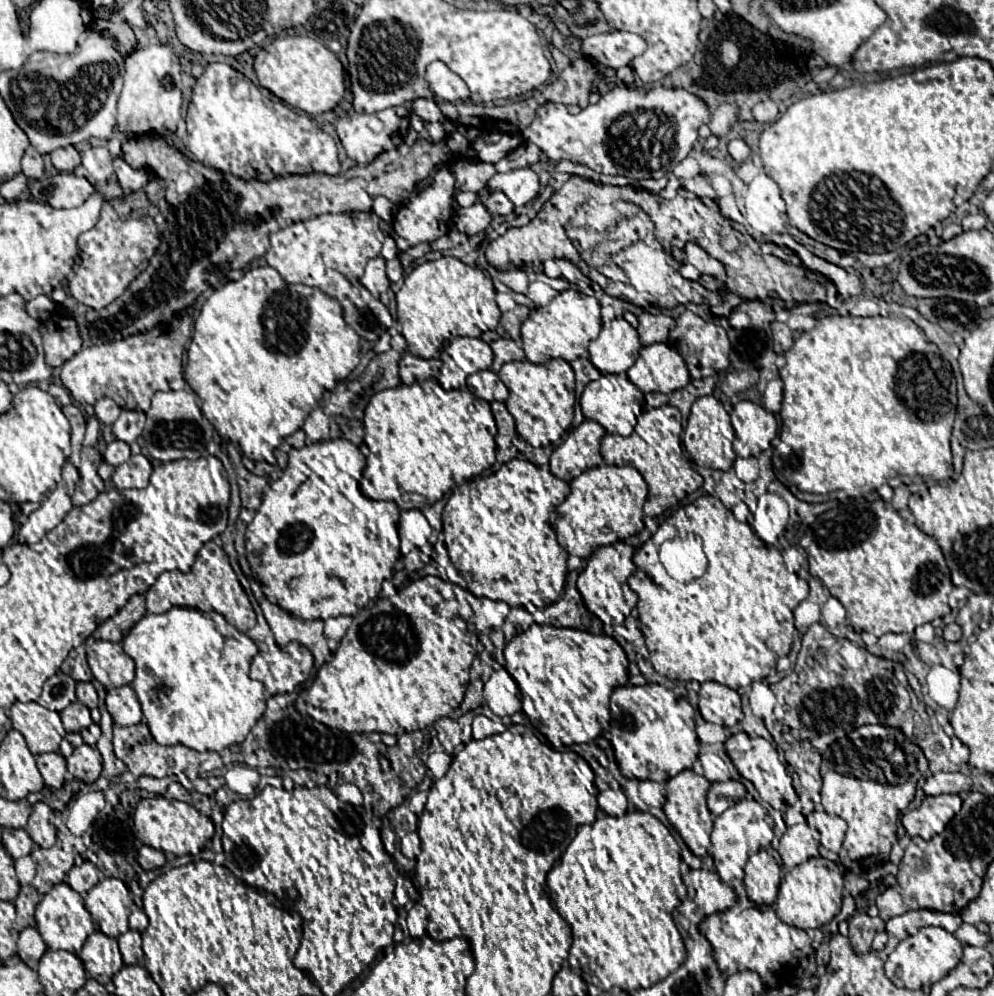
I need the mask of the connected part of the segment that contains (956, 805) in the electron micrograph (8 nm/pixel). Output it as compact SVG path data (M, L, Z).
M958 795L926 797L920 807L903 815L902 824L908 836L920 836L924 840L930 840L944 831L948 821L961 807L962 799Z

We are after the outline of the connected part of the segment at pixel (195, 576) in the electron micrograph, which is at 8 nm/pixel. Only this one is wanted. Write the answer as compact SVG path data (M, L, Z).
M208 541L196 557L196 563L192 565L190 573L182 571L166 571L162 573L156 583L146 591L146 609L148 613L166 613L172 605L180 607L192 607L200 611L218 611L226 617L226 621L236 627L238 631L248 631L256 625L256 613L252 609L252 603L242 589L234 569L230 567L228 555L222 547L218 547L214 541Z

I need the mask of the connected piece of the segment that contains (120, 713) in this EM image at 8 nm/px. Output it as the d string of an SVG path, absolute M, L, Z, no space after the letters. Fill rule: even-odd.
M128 685L110 689L106 695L106 707L116 725L128 727L142 721L142 709L138 705L138 697L134 697L132 687Z

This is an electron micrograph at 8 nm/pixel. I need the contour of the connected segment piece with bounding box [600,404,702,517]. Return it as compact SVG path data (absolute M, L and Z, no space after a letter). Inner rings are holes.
M670 404L659 408L644 410L637 418L637 424L630 437L606 435L602 439L602 459L606 465L632 465L636 467L644 481L648 483L648 497L644 503L646 517L660 517L668 509L676 507L686 495L702 487L702 477L690 467L690 461L684 457L680 443L683 430L681 413Z

